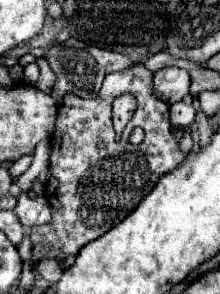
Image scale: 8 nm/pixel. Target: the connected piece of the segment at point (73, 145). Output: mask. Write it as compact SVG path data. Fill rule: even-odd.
M143 63L133 65L133 69L109 73L95 99L65 93L55 137L51 139L51 179L45 185L45 199L51 205L53 223L31 229L35 261L77 255L81 247L123 221L153 189L155 181L175 169L183 157L177 139L171 135L169 103L155 97L153 73L143 67ZM123 93L137 97L137 109L121 139L117 139L111 121L111 105L113 99ZM133 127L143 127L145 131L145 139L139 145L129 143Z

